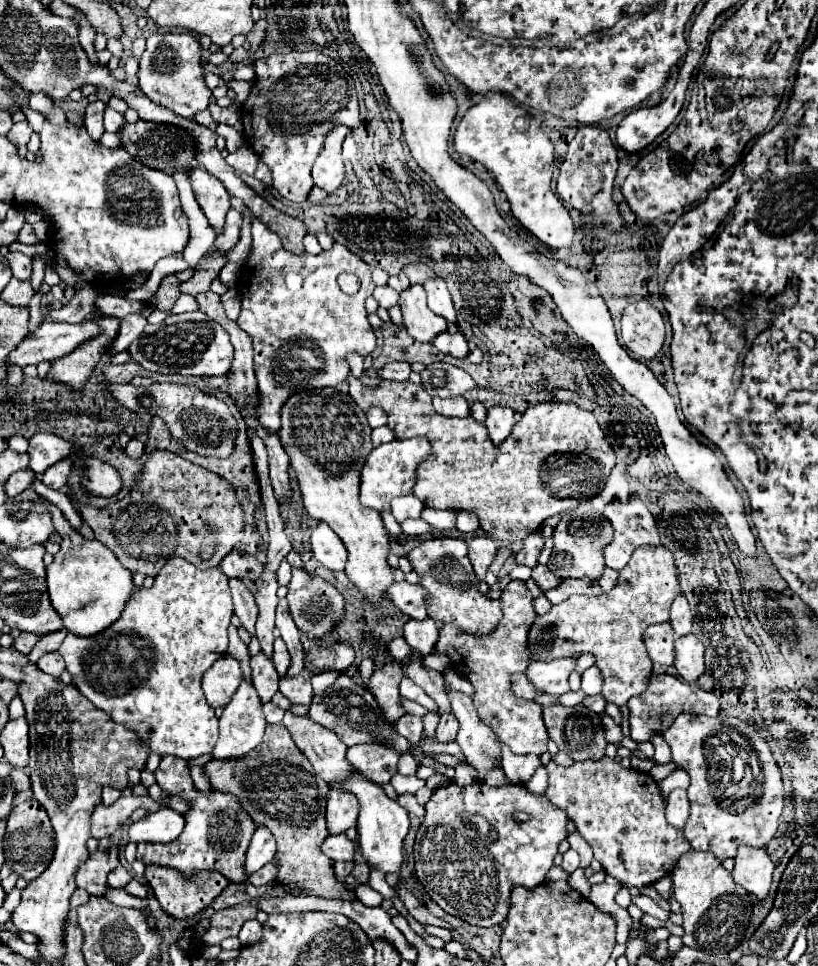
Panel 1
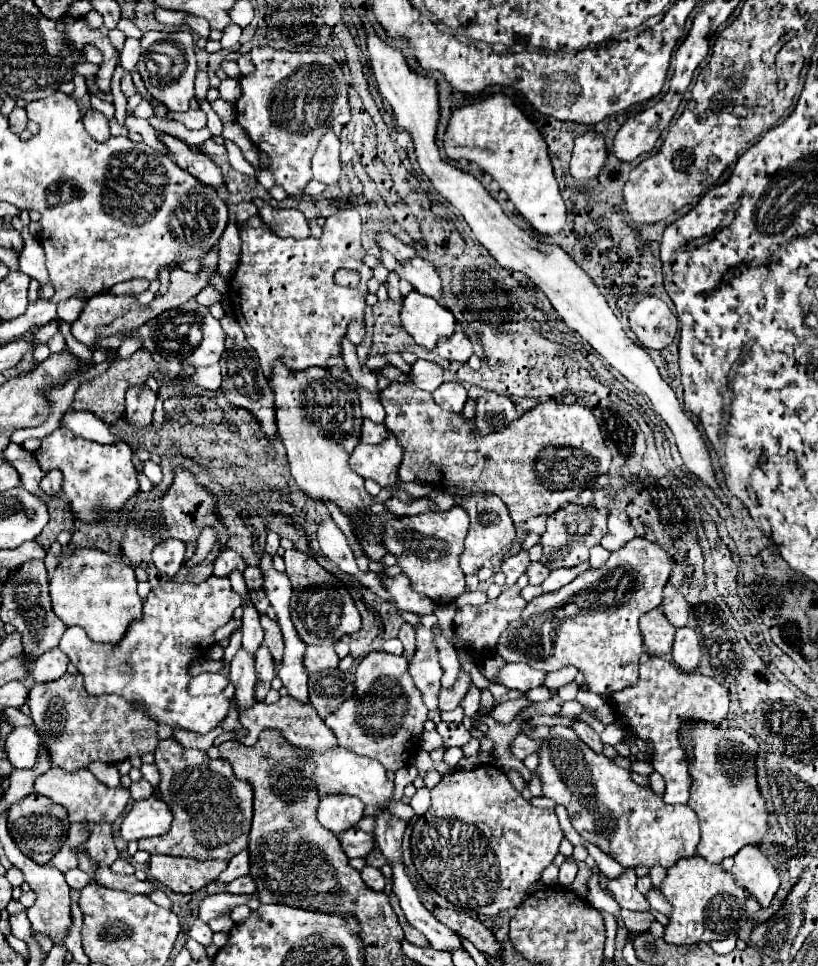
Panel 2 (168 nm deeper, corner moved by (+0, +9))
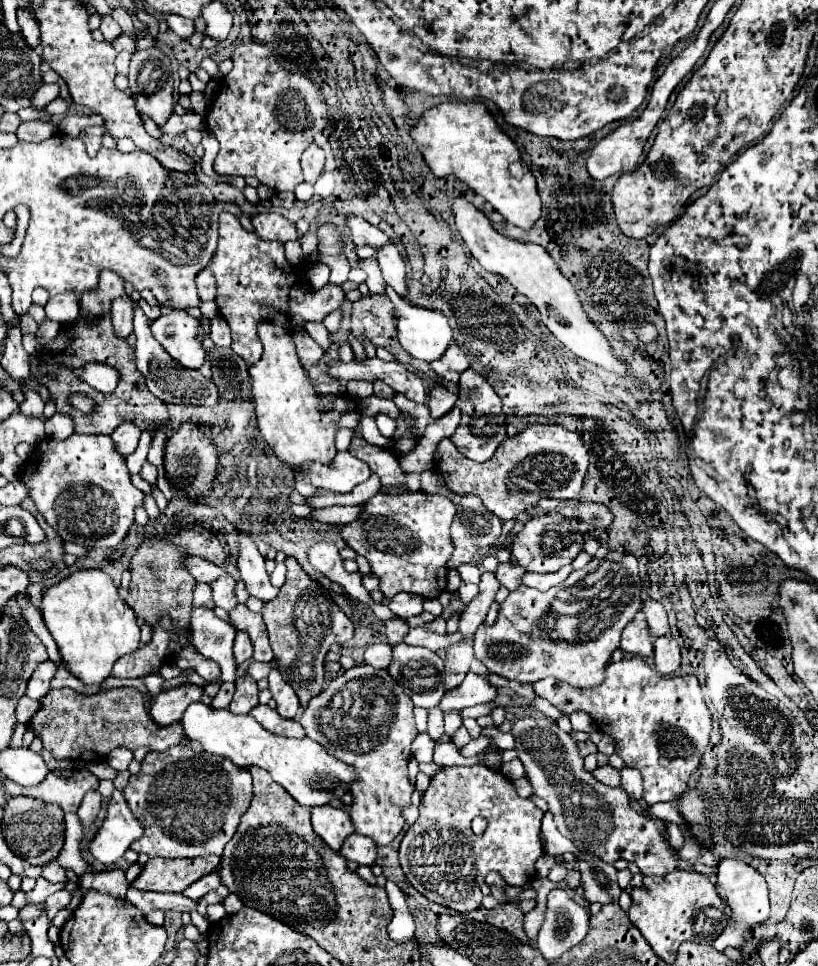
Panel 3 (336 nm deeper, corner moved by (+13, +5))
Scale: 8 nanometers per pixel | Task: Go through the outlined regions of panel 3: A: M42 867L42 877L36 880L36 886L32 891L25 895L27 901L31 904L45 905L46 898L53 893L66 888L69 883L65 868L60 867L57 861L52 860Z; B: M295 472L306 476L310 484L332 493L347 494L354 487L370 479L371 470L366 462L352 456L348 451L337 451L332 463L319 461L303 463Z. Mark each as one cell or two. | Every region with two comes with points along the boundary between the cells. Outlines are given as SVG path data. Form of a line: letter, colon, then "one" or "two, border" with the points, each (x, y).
A: two, border (42, 877), (52, 882), (66, 880)
B: one

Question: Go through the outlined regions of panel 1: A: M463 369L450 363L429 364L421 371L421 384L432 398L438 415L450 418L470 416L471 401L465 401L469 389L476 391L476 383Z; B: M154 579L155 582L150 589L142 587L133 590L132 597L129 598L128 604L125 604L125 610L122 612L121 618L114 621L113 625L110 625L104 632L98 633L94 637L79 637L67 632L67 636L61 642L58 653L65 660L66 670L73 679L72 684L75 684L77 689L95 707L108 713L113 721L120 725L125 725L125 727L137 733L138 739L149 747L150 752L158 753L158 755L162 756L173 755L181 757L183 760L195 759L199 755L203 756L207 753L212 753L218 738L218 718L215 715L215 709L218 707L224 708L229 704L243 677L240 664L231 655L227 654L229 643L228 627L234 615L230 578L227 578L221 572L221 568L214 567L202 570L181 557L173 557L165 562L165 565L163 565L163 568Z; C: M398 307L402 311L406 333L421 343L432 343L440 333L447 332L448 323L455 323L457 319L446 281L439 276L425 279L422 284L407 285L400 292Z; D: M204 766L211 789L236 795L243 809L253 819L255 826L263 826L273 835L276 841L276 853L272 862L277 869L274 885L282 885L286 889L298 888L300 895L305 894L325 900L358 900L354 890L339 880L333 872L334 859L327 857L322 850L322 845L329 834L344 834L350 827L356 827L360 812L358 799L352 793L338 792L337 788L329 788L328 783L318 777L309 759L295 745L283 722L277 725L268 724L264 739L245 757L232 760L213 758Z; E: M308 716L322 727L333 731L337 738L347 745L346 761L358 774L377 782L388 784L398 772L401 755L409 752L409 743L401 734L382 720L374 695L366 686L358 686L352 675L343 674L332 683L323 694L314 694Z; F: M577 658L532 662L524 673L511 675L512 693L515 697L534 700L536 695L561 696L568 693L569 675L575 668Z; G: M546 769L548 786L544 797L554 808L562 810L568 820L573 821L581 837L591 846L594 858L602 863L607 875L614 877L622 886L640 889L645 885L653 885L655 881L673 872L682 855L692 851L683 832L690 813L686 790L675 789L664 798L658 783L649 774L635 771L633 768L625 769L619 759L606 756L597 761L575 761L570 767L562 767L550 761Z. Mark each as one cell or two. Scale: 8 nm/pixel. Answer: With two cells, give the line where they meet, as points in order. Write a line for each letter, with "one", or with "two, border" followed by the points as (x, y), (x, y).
A: two, border (466, 395), (457, 394), (446, 397), (431, 397)
B: two, border (226, 654), (223, 654), (201, 678), (200, 687), (202, 693), (206, 702), (214, 710)
C: two, border (422, 284), (421, 286), (427, 296), (427, 305), (448, 322)
D: two, border (330, 788), (326, 794), (325, 802), (325, 823), (329, 833)
E: two, border (348, 748), (353, 744), (363, 741), (383, 740), (389, 741), (401, 754)
F: two, border (524, 673), (528, 681), (540, 693)
G: two, border (666, 798), (665, 819), (674, 826), (682, 828)

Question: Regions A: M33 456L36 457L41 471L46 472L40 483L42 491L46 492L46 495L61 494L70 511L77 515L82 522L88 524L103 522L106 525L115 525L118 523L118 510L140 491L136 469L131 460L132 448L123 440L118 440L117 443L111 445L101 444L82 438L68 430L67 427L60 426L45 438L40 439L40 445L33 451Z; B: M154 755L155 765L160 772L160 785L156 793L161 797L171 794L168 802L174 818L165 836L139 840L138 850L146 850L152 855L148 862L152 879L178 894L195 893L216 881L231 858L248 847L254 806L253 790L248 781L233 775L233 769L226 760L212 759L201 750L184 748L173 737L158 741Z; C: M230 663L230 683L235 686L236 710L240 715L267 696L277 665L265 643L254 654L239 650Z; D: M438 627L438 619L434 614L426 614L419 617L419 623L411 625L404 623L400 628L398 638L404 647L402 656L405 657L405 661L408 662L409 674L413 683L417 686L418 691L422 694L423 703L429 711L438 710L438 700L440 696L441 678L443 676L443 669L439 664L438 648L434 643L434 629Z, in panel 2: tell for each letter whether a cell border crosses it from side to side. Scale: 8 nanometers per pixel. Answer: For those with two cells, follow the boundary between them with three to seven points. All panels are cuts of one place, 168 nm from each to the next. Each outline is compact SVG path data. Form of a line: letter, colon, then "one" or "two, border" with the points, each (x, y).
A: two, border (46, 472), (56, 468), (61, 473), (60, 493)
B: two, border (152, 855), (167, 854), (201, 860), (220, 858), (228, 862)
C: two, border (254, 654), (255, 684), (253, 694), (258, 700)
D: two, border (414, 625), (415, 649), (409, 663)

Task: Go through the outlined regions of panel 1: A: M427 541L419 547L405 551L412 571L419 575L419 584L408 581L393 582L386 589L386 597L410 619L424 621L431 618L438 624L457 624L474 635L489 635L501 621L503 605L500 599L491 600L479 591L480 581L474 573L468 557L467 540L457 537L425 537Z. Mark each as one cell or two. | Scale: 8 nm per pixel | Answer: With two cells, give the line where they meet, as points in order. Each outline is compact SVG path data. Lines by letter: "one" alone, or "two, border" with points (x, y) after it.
A: two, border (420, 583), (420, 586), (425, 591), (424, 603), (428, 617)

